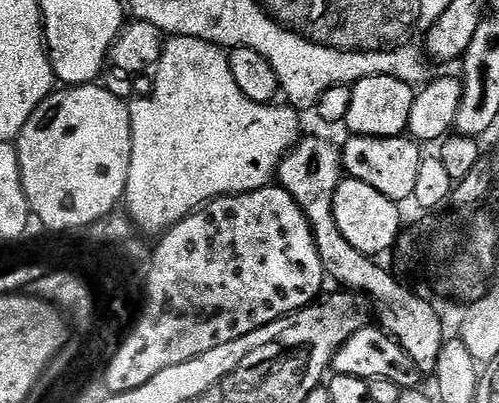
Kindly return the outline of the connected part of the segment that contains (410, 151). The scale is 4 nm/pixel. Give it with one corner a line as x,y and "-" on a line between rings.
351,135
348,138
348,141
341,145
344,174
353,179
361,179
361,183
369,183
369,187
381,191
381,195
385,195
391,201
410,202
413,198
413,186
417,183
417,170
424,159
424,154
419,153
420,146
407,135
397,137

